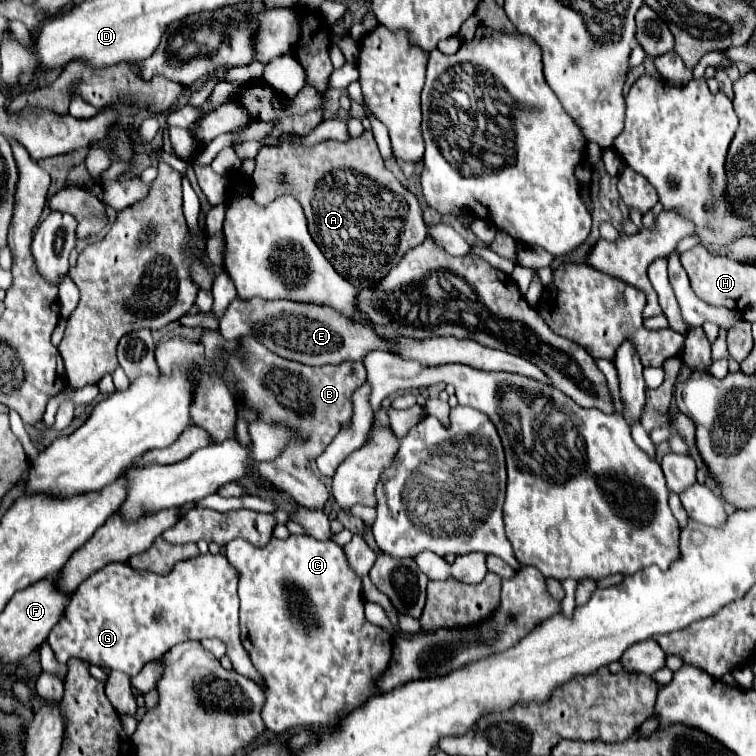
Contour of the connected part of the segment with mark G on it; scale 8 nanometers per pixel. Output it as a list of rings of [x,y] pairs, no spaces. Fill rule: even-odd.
[[[206,554],[192,560],[178,562],[174,570],[166,576],[152,572],[136,572],[126,562],[114,562],[104,566],[102,570],[88,576],[72,596],[66,616],[54,626],[48,635],[47,642],[54,652],[58,662],[68,662],[70,658],[80,658],[100,668],[120,670],[130,676],[136,676],[144,664],[160,658],[172,646],[186,640],[204,640],[204,638],[220,638],[228,646],[230,660],[234,660],[236,672],[254,680],[262,686],[260,674],[252,668],[252,662],[246,650],[240,644],[238,630],[238,578],[236,570],[230,566],[224,554]]]

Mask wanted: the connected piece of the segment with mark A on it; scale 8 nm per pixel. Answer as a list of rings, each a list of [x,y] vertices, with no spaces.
[[[371,129],[360,138],[352,138],[348,142],[328,140],[314,145],[314,148],[302,148],[294,144],[262,148],[256,156],[252,182],[252,196],[262,206],[284,194],[290,194],[300,202],[314,242],[334,266],[334,270],[338,270],[340,276],[344,276],[356,290],[374,288],[410,248],[418,246],[426,238],[422,210],[416,196],[408,188],[404,188],[396,180],[396,176],[384,166]]]

